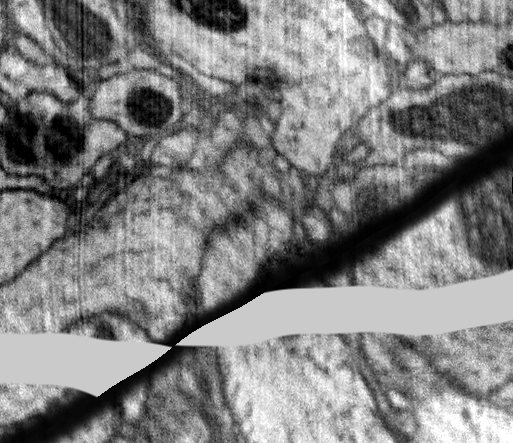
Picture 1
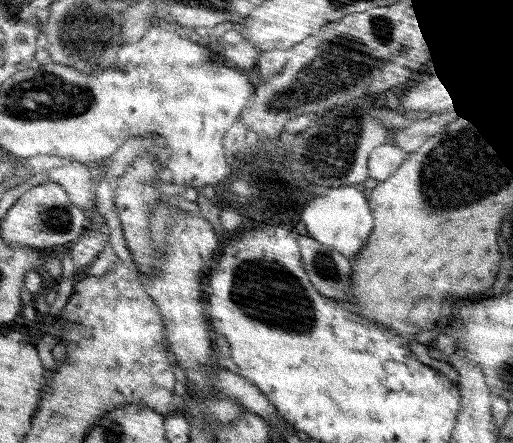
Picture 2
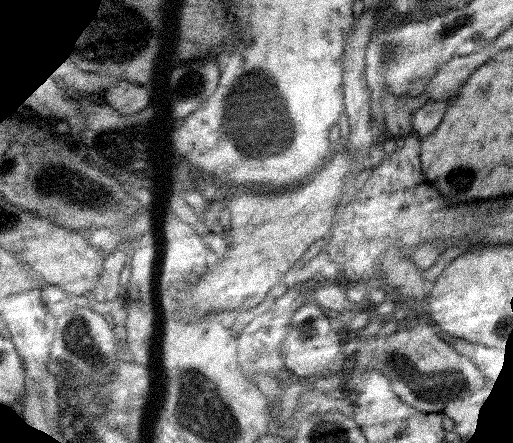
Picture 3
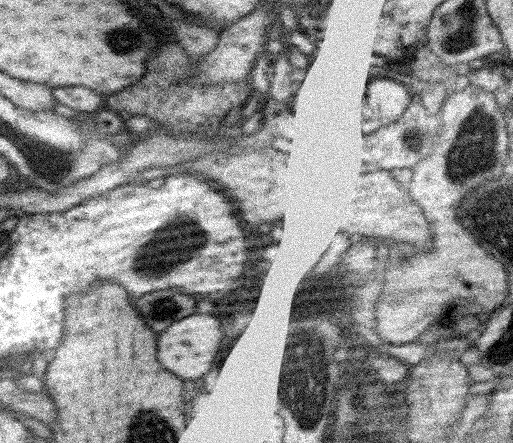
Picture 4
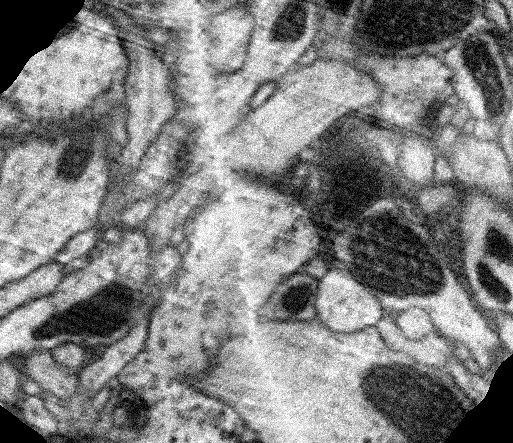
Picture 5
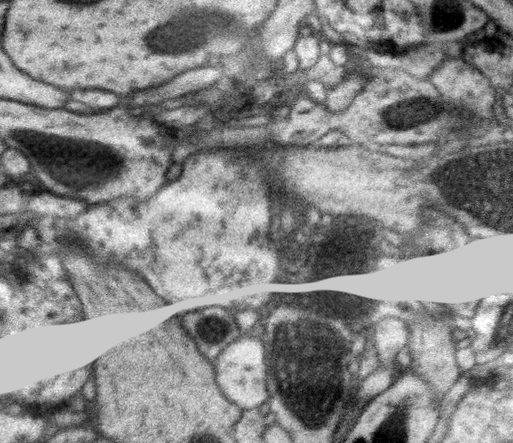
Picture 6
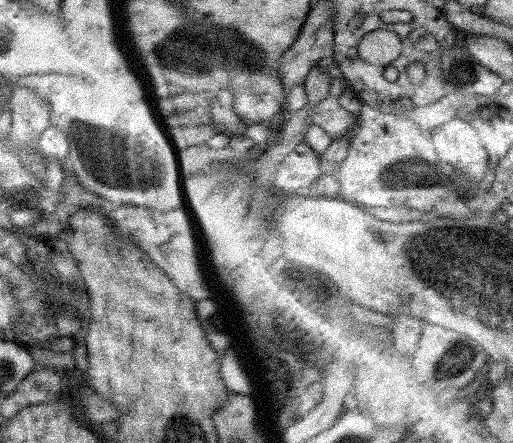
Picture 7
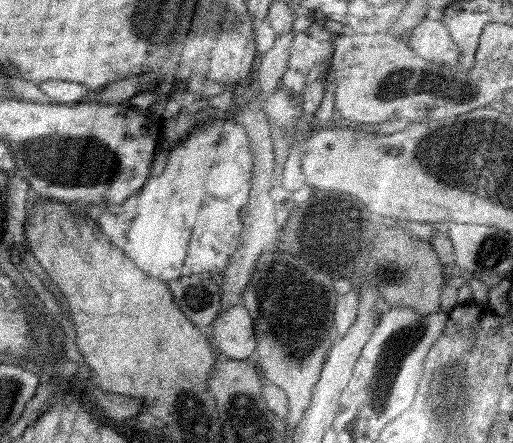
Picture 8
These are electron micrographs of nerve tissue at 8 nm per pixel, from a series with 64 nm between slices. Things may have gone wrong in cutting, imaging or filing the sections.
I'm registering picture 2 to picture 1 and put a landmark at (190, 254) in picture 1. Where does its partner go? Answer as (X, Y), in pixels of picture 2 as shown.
(154, 321)

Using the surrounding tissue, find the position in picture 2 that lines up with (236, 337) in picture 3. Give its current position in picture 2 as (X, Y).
(89, 161)

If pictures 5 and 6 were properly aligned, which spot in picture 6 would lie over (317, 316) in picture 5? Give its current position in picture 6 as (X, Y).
(211, 359)

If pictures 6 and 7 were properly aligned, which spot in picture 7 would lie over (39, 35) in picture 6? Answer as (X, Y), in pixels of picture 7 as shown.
(96, 4)

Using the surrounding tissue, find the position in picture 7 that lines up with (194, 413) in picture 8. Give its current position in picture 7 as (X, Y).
(187, 435)

